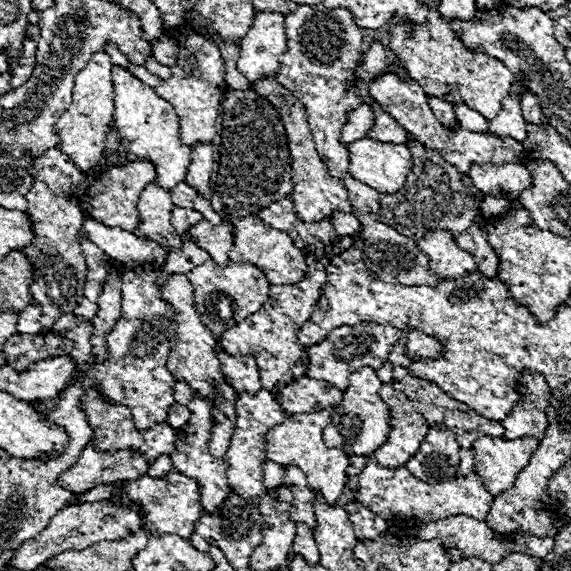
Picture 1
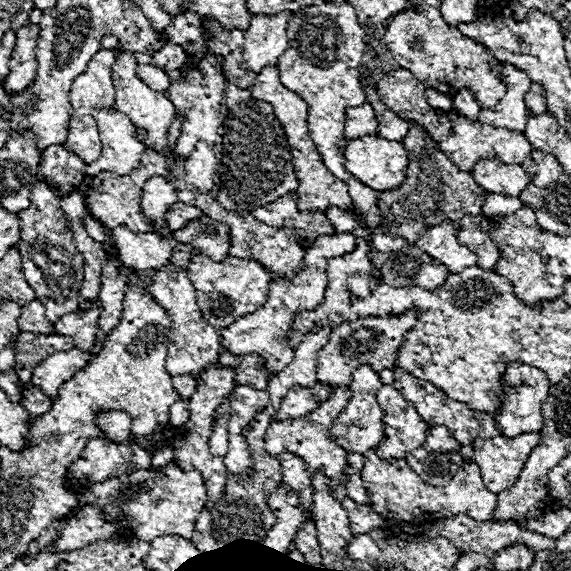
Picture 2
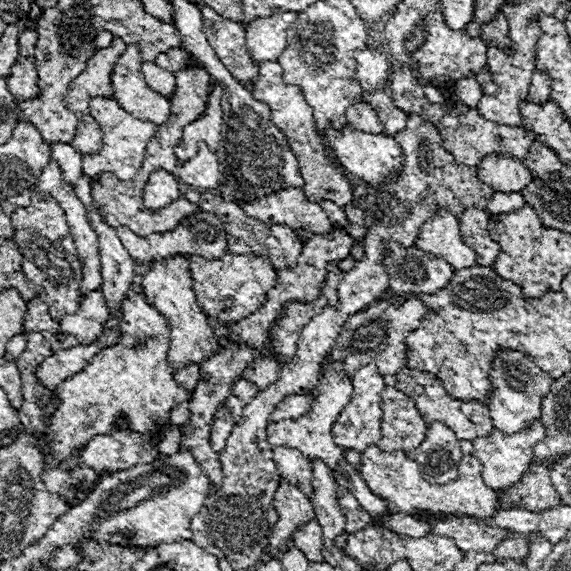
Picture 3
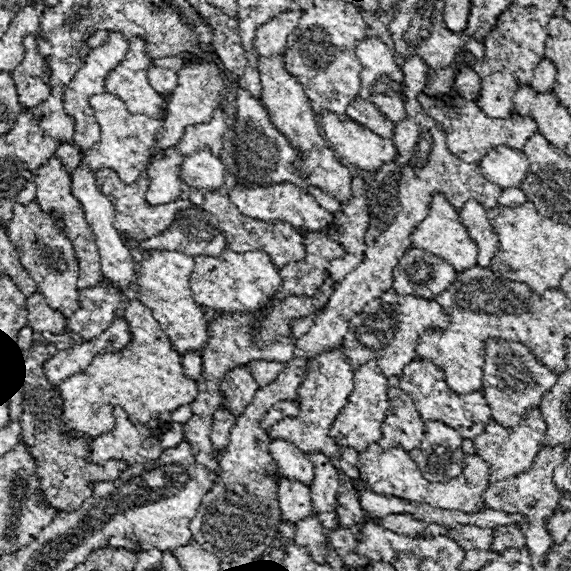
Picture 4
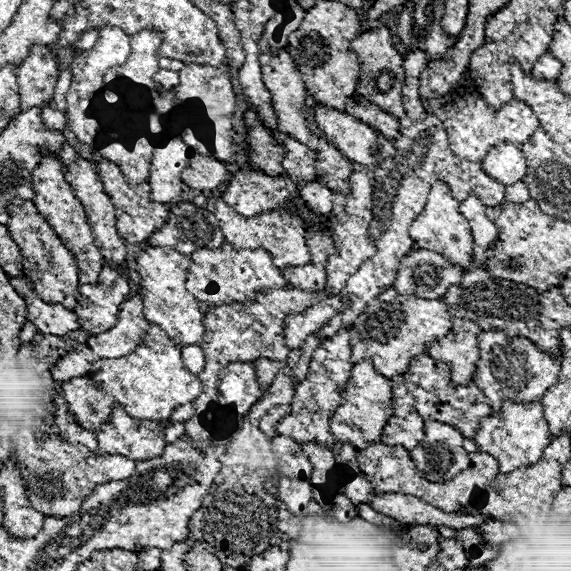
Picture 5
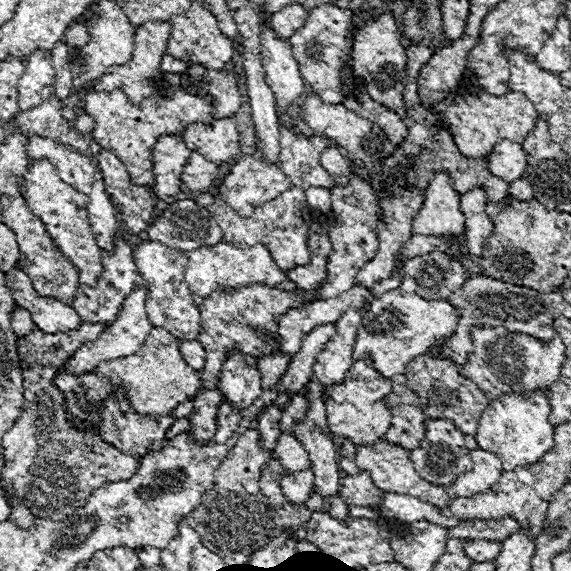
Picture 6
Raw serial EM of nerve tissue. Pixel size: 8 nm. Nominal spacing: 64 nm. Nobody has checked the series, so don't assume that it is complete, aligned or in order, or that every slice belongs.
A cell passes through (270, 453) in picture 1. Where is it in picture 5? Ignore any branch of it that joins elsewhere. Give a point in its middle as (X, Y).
(330, 371)

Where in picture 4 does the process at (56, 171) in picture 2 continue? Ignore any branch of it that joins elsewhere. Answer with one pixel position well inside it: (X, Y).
(70, 156)

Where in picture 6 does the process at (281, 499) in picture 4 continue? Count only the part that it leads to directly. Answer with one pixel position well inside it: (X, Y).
(298, 487)

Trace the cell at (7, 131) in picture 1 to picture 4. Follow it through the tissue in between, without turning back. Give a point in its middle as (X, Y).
(67, 26)

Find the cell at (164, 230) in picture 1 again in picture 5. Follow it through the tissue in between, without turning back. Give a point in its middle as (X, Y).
(170, 159)

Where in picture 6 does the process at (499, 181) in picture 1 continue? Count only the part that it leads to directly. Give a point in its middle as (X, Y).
(508, 160)

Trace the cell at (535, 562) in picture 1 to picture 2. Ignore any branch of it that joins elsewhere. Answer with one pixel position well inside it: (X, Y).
(517, 558)

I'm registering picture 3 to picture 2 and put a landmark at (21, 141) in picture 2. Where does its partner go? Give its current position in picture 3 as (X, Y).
(21, 141)

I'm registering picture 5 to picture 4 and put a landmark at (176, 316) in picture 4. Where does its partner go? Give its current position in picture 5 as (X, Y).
(176, 316)

